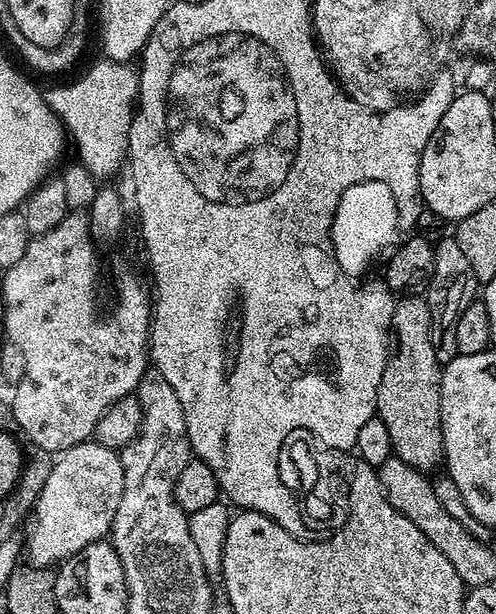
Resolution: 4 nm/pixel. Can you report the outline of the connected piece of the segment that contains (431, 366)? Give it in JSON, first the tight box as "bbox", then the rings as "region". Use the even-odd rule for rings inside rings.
{"bbox":[376,295,444,474],"region":[[[406,295],[395,304],[390,320],[392,344],[388,350],[384,375],[380,379],[380,387],[376,391],[376,416],[388,427],[388,435],[392,438],[393,456],[404,459],[408,467],[429,474],[443,464],[444,435],[440,419],[440,387],[442,386],[442,367],[436,359],[432,347],[432,311],[428,311],[425,296]]]}

